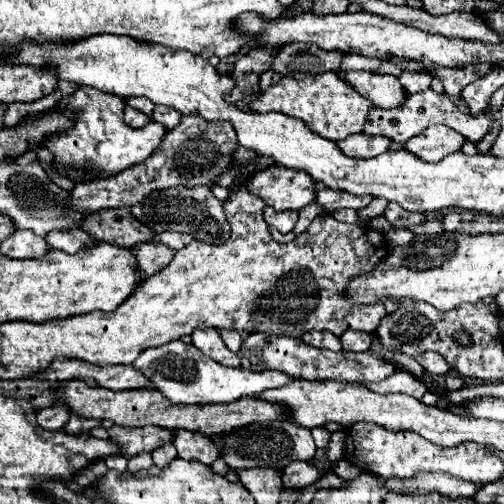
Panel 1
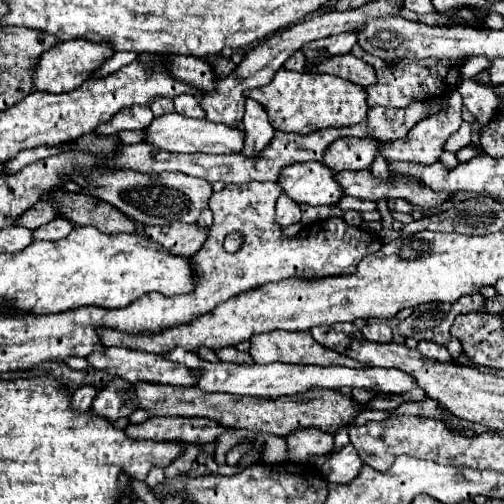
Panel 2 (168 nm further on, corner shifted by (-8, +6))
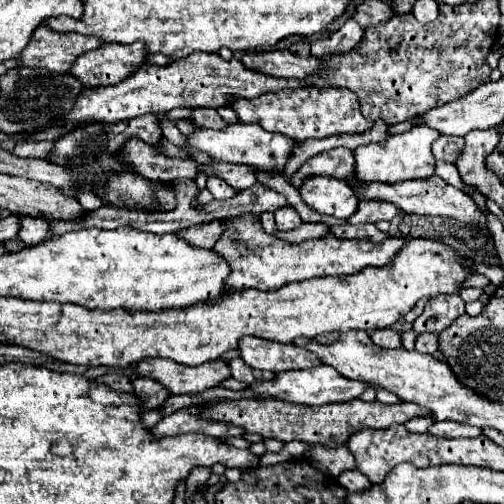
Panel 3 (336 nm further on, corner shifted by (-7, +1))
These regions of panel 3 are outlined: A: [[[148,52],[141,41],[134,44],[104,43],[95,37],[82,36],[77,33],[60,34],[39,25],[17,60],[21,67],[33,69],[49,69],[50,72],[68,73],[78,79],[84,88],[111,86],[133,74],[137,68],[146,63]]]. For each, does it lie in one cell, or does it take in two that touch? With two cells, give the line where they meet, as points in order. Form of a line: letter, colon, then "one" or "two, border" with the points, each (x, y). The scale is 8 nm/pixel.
A: two, border (103, 43), (81, 53), (70, 64), (68, 72)

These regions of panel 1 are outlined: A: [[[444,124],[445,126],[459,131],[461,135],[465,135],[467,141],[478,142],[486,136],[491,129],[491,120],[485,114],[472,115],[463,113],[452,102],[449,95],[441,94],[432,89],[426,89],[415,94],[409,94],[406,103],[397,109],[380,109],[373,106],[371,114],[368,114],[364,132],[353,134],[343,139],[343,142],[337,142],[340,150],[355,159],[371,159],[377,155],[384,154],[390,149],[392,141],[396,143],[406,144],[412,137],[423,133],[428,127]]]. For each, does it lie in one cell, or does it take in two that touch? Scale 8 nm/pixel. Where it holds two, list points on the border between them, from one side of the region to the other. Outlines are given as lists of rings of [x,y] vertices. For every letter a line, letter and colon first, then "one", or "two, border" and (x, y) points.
A: two, border (363, 132), (383, 134), (392, 140)

